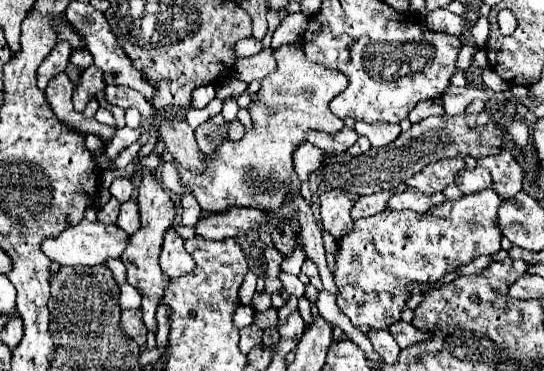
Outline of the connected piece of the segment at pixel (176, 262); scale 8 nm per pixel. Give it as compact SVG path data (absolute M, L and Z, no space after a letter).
M170 227L164 235L160 267L170 279L176 279L194 271L194 259L184 249L184 239L174 231L174 227Z

